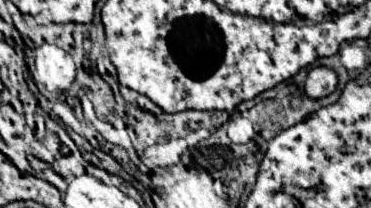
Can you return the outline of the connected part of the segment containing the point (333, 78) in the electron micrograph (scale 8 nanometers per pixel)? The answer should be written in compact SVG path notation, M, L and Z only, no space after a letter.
M317 66L307 74L305 80L305 94L309 98L323 98L329 96L337 86L337 72L327 66Z

